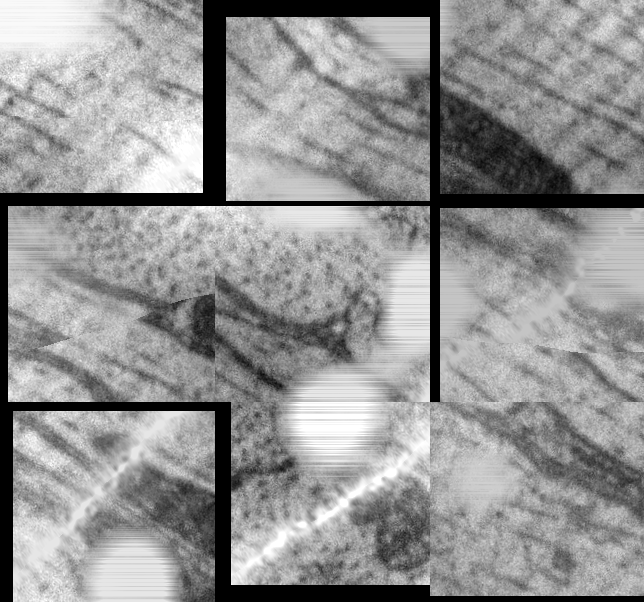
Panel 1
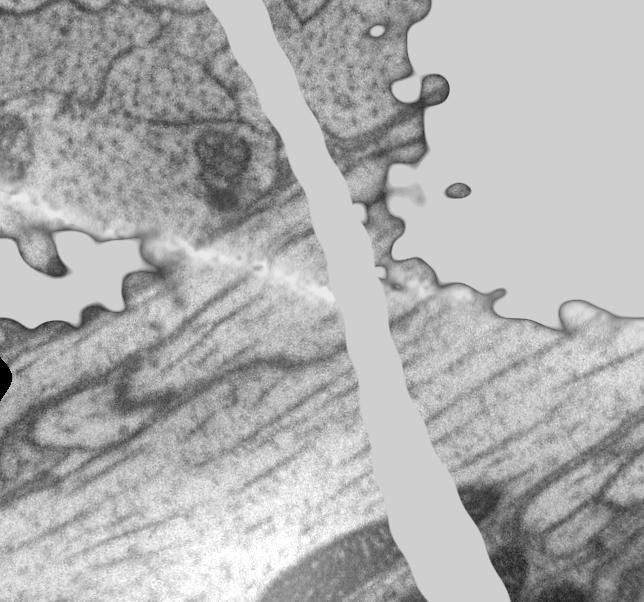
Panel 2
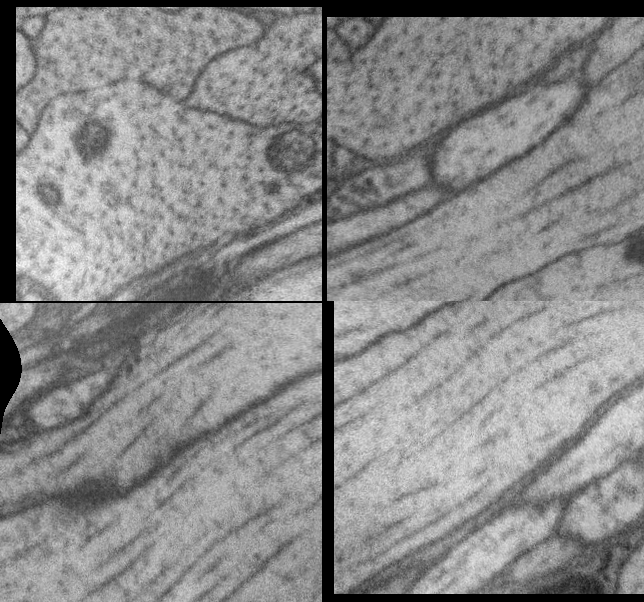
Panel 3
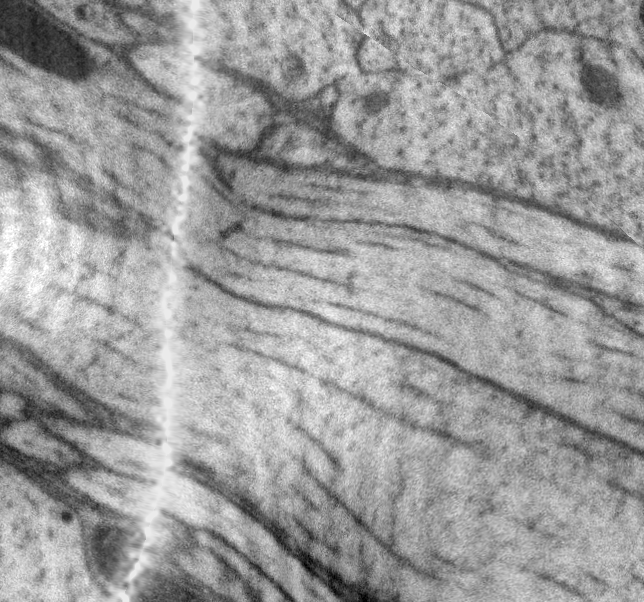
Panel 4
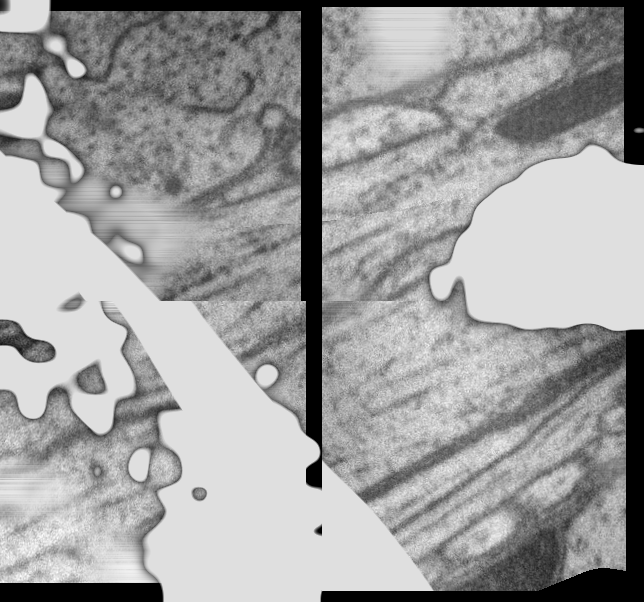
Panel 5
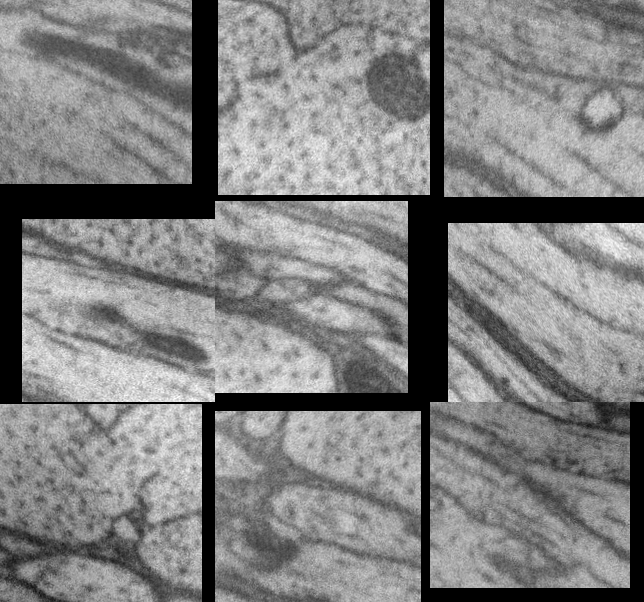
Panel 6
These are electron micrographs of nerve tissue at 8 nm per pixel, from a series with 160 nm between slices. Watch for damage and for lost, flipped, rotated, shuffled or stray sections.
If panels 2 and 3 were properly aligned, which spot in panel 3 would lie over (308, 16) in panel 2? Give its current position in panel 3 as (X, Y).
(352, 49)

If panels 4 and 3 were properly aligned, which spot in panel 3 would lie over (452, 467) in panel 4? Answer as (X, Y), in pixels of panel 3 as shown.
(221, 515)

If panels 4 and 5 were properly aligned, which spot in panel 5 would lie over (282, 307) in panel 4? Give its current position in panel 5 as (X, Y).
(359, 308)

